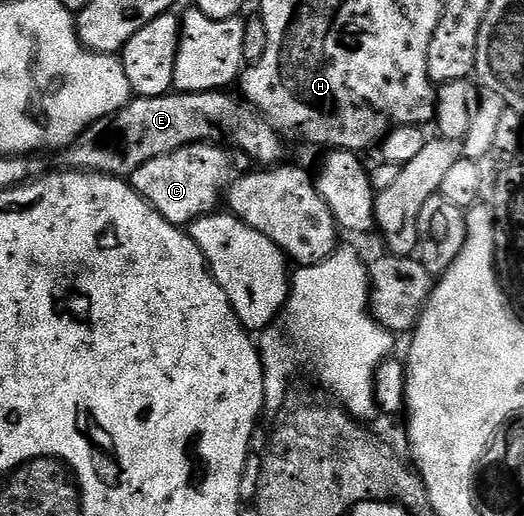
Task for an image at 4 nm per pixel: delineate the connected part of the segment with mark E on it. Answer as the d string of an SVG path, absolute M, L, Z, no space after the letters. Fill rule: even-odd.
M227 90L194 91L191 93L169 93L158 97L133 98L117 115L106 117L94 125L90 125L80 134L79 139L72 144L73 168L81 171L95 171L98 175L115 175L117 177L130 177L146 161L154 161L154 157L162 157L166 153L174 153L179 147L192 147L196 143L215 143L227 145L229 148L237 147L245 151L252 159L257 159L260 165L276 165L281 162L280 142L282 136L268 124L268 120L247 101L235 99L228 95Z

